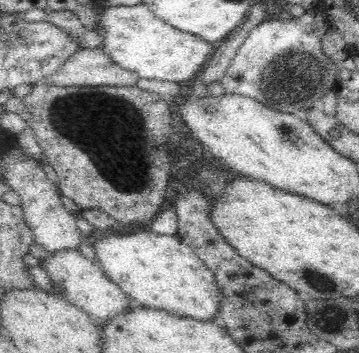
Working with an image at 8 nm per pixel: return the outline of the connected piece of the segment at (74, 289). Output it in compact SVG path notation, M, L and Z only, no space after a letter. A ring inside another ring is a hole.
M79 250L57 251L52 255L50 259L43 259L40 266L47 272L56 294L82 308L93 319L106 321L112 316L128 311L132 306L119 286L105 277L102 267L97 262L93 263L91 259L87 259Z

